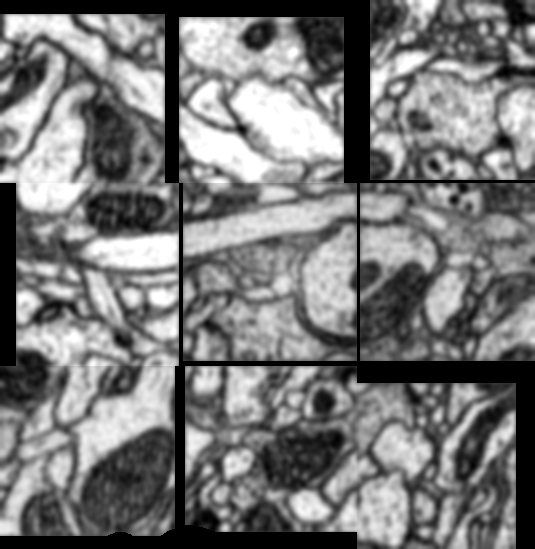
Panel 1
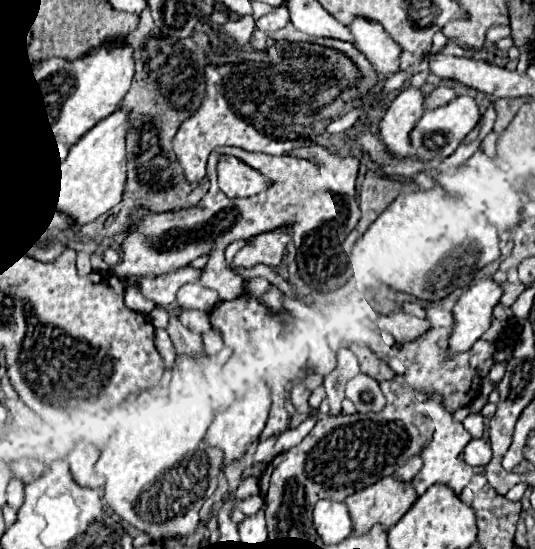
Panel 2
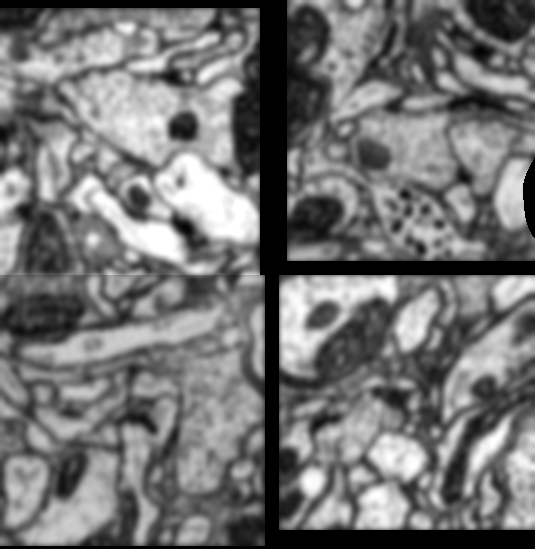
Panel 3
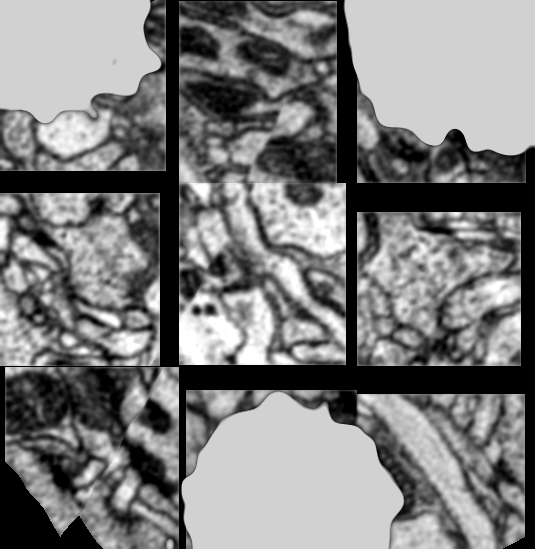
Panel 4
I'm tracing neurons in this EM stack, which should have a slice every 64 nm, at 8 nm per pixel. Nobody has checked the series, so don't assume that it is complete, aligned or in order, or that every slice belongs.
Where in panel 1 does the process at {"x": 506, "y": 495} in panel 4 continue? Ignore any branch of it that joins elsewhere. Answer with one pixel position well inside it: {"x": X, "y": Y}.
{"x": 21, "y": 306}

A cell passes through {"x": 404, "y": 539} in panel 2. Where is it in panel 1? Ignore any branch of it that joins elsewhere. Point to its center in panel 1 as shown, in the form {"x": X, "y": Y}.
{"x": 384, "y": 518}

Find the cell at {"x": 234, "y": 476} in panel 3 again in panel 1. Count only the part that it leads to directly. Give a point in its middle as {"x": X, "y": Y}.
{"x": 294, "y": 400}

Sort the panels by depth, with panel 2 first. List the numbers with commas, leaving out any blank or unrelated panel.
2, 4, 1, 3

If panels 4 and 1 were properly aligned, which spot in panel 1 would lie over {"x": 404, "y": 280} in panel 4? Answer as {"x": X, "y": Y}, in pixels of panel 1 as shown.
{"x": 266, "y": 326}

